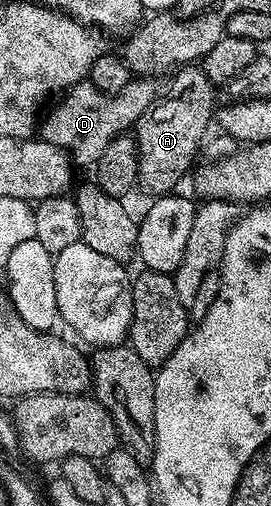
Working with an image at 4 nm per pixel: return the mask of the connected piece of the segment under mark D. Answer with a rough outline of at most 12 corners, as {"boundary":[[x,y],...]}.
{"boundary":[[77,81],[41,118],[41,140],[93,166],[160,89]]}

